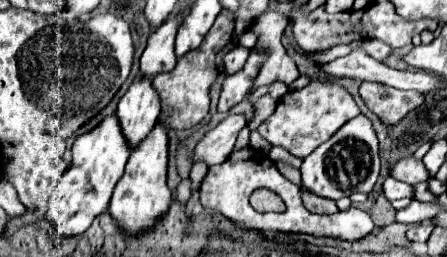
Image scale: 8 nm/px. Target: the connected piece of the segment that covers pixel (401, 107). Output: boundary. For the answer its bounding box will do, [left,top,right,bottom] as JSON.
[360,82,424,128]

